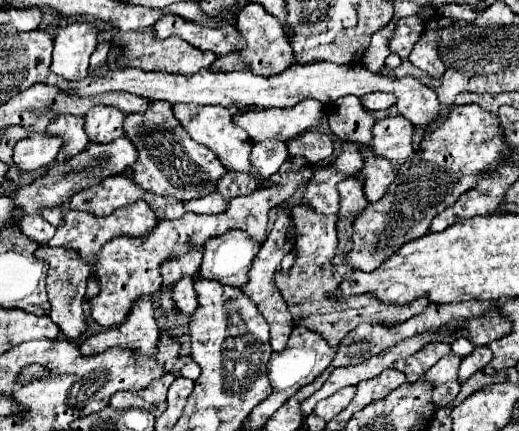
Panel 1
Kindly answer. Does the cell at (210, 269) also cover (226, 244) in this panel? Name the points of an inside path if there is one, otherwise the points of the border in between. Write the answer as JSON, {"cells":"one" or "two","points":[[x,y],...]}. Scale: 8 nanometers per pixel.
{"cells":"one","points":[[222,259]]}

